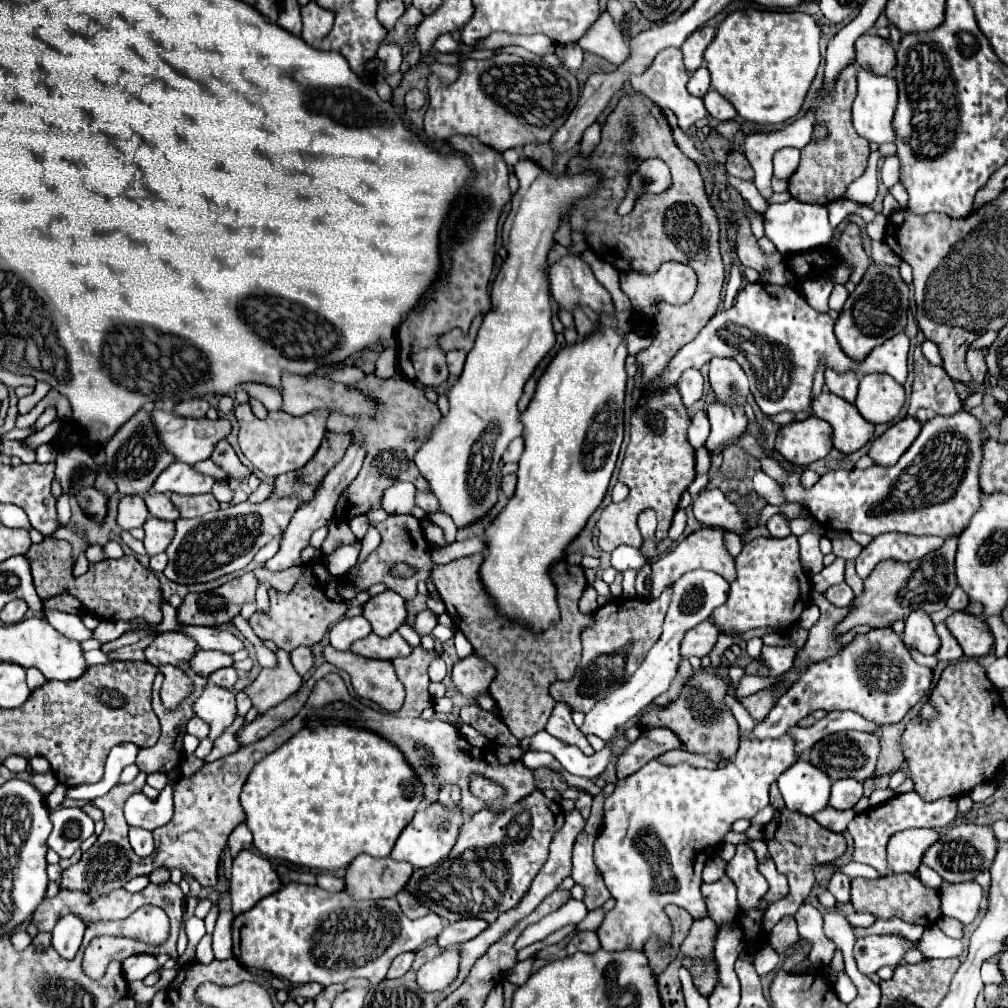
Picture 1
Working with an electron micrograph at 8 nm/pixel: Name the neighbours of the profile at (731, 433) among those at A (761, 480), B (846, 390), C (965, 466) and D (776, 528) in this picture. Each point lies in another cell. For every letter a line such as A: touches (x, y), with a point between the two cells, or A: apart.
A: apart
B: apart
C: touches (737, 437)
D: apart

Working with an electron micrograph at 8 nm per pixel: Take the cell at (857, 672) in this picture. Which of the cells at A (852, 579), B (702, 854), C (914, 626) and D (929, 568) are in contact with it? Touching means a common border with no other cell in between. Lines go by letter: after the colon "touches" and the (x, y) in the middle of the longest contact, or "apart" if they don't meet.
A: apart
B: touches (767, 739)
C: touches (902, 640)
D: touches (881, 627)

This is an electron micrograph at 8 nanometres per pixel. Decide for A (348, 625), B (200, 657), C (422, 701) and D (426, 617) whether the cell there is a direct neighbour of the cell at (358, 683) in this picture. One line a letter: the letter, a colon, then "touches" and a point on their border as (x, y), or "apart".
A: touches (338, 649)
B: apart
C: touches (405, 695)
D: apart

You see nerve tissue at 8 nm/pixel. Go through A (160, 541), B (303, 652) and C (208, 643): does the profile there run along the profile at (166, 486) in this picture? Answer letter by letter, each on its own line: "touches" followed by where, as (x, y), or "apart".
A: apart
B: apart
C: apart

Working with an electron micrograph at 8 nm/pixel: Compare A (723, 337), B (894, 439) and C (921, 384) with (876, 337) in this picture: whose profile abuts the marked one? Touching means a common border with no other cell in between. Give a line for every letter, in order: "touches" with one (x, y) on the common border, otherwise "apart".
A: touches (867, 353)
B: apart
C: apart

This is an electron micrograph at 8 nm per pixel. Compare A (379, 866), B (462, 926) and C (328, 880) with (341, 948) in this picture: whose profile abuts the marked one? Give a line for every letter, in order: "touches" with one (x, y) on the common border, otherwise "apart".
A: touches (366, 899)
B: touches (441, 931)
C: touches (328, 890)

